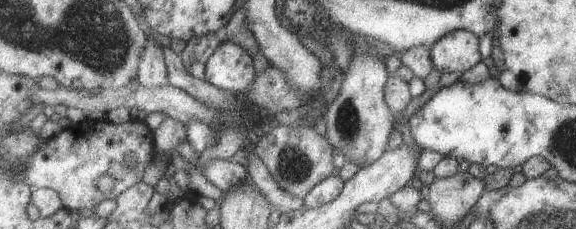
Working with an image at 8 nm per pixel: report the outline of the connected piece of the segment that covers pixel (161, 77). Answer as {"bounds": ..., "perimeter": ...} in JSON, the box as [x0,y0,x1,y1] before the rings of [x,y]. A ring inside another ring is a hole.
{"bounds":[138,36,170,86],"perimeter":[[[153,36],[148,37],[148,48],[140,60],[138,80],[142,86],[170,86],[168,64],[164,50],[156,44]]]}

